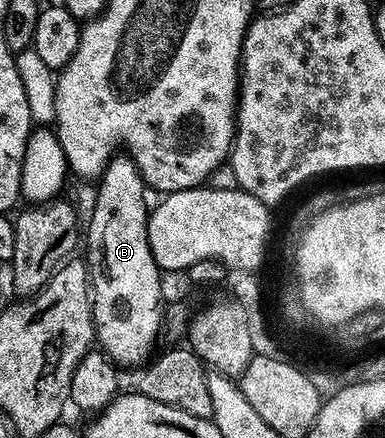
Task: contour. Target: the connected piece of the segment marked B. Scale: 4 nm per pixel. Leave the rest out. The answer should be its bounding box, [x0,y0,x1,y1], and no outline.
[84,154,164,369]

